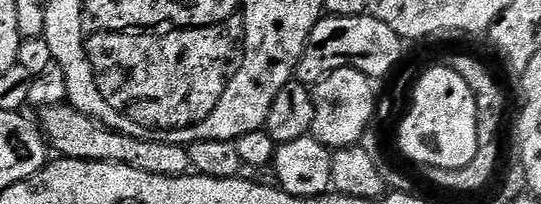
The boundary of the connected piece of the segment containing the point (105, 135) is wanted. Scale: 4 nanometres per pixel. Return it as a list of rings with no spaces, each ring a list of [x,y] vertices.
[[[69,104],[41,111],[40,129],[45,134],[47,143],[53,149],[55,146],[57,153],[64,158],[128,164],[132,168],[140,168],[140,172],[152,172],[156,176],[169,178],[180,178],[191,173],[187,147],[167,142],[149,142],[110,130],[102,122],[97,122]]]

